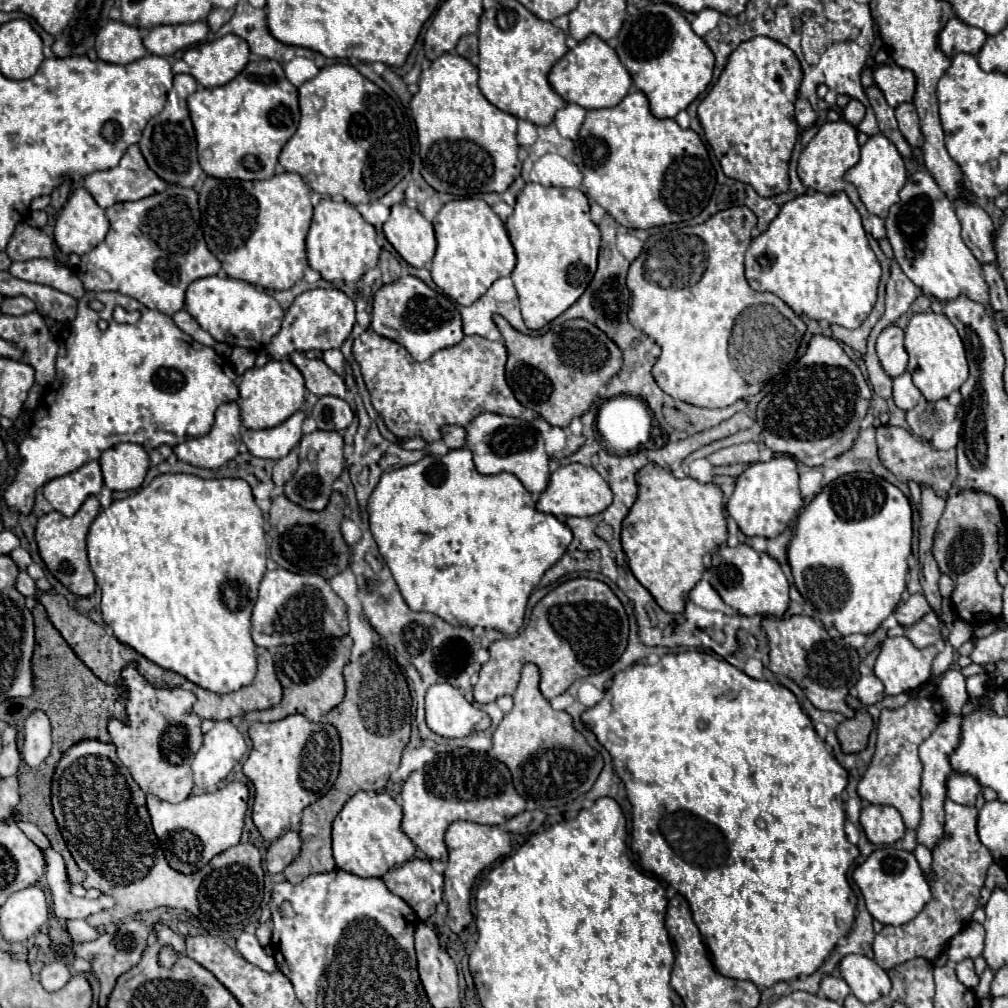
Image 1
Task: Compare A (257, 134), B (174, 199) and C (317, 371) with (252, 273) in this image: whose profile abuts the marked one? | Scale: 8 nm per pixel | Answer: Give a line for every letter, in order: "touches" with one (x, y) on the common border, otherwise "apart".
A: touches (241, 179)
B: touches (203, 234)
C: apart

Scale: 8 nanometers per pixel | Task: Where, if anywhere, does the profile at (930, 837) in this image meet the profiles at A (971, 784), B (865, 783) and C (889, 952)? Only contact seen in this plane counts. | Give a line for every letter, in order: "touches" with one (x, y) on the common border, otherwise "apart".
A: touches (946, 785)
B: touches (922, 770)
C: touches (943, 824)

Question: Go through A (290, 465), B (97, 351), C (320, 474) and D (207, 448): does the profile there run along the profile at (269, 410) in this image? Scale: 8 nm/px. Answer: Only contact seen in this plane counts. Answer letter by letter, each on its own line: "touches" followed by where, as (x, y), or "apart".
A: apart
B: touches (238, 388)
C: apart
D: touches (239, 413)

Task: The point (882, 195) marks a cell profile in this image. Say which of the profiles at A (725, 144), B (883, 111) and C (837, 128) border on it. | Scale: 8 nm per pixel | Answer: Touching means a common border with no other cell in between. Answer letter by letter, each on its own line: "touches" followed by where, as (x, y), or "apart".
A: apart
B: touches (895, 146)
C: touches (857, 189)

